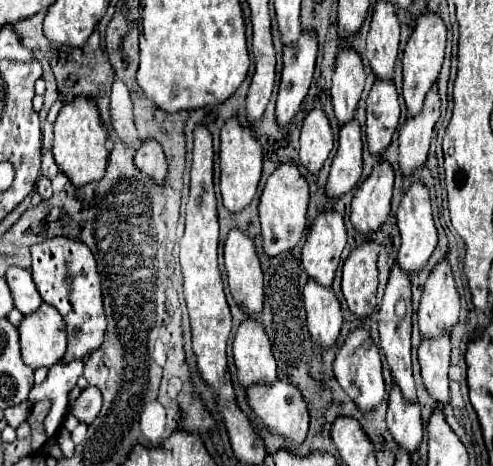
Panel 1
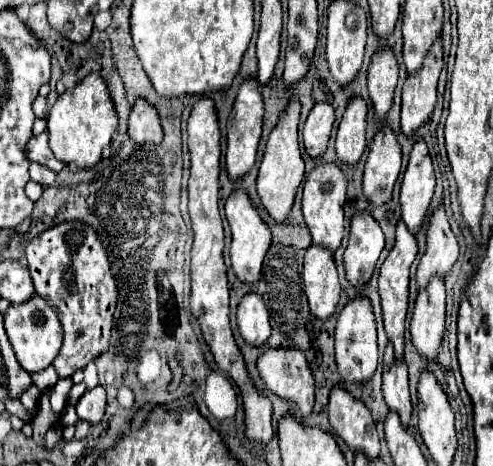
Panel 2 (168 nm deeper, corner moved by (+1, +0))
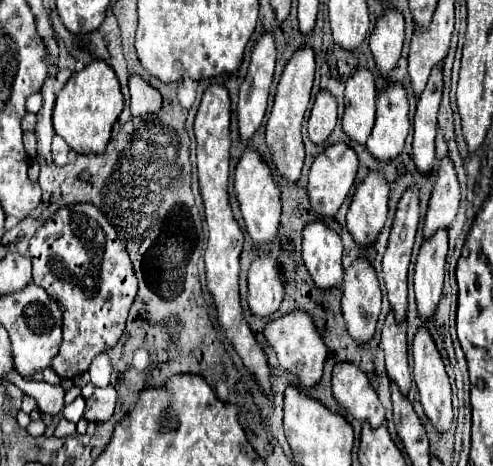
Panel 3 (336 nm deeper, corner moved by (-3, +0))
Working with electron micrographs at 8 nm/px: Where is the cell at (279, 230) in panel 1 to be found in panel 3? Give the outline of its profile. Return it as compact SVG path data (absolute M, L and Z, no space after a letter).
M302 46L292 54L292 58L288 60L280 76L276 96L274 96L274 106L266 124L266 142L270 152L274 154L276 168L280 176L284 176L290 182L296 182L300 178L302 164L304 164L304 142L300 132L302 132L302 120L312 92L312 82L314 82L314 50L312 46Z

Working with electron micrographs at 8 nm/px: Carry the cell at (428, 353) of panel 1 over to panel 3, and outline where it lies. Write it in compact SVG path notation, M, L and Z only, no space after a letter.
M440 228L430 238L424 238L414 266L414 292L420 316L426 320L436 312L442 298L444 266L448 252L448 232Z

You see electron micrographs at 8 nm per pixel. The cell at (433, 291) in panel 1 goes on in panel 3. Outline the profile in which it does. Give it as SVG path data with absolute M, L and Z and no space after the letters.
M444 156L440 162L440 168L438 168L436 184L434 184L434 190L430 196L428 214L426 214L426 222L424 222L426 238L442 226L446 226L446 228L452 226L456 212L458 212L458 202L460 202L460 186L458 186L456 168L454 168L454 162L450 160L450 156Z

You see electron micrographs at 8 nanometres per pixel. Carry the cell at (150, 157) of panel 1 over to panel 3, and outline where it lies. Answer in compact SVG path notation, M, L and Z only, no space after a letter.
M132 74L128 80L128 88L130 88L130 110L134 116L144 116L160 110L162 96L144 78Z

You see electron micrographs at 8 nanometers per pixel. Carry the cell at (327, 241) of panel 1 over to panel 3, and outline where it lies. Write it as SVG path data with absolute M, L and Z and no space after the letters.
M334 142L330 144L324 152L320 152L314 158L314 164L310 168L310 182L308 182L308 196L312 202L312 208L318 216L334 216L338 212L338 208L342 206L344 198L348 196L354 178L356 178L356 170L358 170L358 158L356 152L344 144L344 142Z

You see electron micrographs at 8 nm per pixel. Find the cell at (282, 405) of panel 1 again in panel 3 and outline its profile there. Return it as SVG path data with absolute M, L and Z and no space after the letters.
M290 310L278 318L272 318L264 328L264 336L278 354L278 362L284 366L284 370L296 374L302 386L312 388L320 382L326 360L326 346L320 332L316 330L316 324L312 322L312 316L306 310Z

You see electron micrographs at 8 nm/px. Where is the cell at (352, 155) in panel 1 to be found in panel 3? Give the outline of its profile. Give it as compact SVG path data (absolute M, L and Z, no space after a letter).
M368 68L352 72L352 76L346 82L344 104L346 104L342 116L344 132L352 140L366 144L376 118L376 86L374 74Z

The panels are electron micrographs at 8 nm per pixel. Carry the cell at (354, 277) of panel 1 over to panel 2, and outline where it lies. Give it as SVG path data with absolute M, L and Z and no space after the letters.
M356 214L350 224L350 242L344 252L346 278L352 286L362 286L370 280L374 266L384 250L384 234L376 220L368 214Z

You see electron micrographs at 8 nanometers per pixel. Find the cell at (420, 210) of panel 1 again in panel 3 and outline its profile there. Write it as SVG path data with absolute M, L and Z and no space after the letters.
M434 66L424 92L418 96L414 116L414 162L418 166L418 172L422 174L428 174L434 166L436 114L442 100L442 90L442 66Z

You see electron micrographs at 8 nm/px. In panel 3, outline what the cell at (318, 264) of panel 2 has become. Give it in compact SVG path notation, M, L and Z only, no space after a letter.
M312 220L304 226L302 258L320 288L330 290L342 284L342 240L322 220Z

